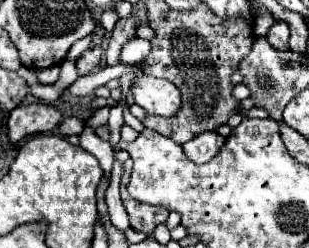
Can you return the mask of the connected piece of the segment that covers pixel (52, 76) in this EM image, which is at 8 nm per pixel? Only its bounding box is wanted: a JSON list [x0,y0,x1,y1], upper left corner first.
[38,65,60,85]

